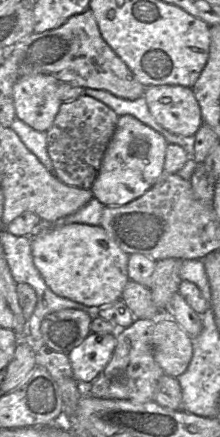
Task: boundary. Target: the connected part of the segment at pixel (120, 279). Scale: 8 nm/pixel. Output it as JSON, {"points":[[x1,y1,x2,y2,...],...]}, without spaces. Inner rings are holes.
{"points":[[56,225,32,237,31,249,34,265,55,294,91,308,101,308,120,300,129,281,129,254,100,225]]}

